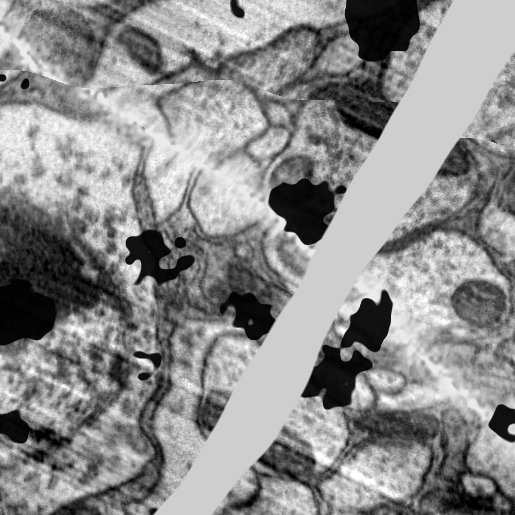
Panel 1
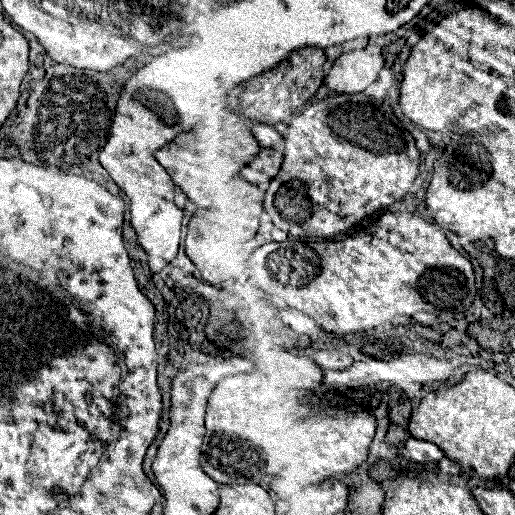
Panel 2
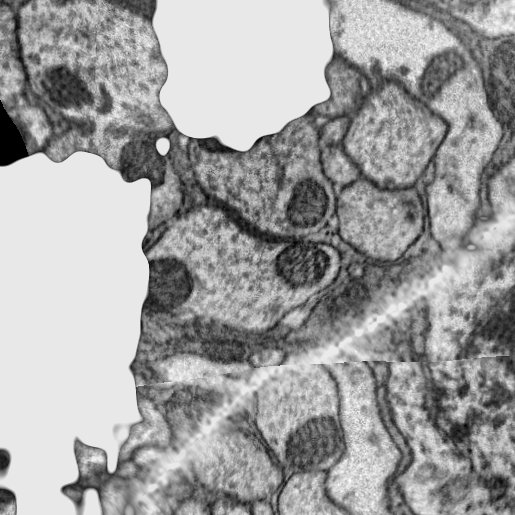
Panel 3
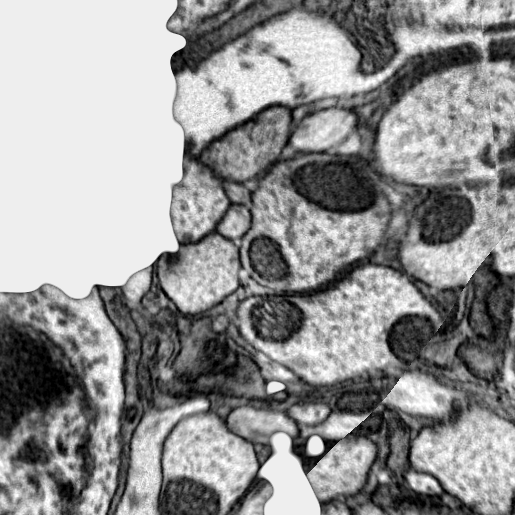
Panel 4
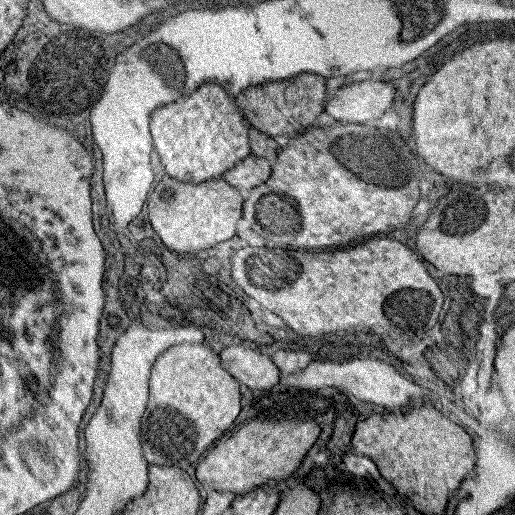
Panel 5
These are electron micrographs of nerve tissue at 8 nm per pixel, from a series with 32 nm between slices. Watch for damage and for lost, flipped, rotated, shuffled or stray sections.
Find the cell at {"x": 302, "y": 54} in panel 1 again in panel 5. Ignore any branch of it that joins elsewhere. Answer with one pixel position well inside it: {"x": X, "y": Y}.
{"x": 281, "y": 109}

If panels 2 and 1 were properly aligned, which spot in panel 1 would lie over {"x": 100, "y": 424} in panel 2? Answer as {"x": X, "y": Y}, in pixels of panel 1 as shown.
{"x": 100, "y": 376}

